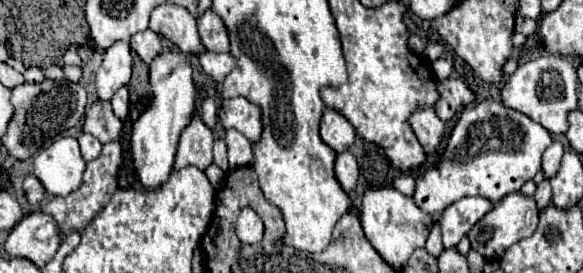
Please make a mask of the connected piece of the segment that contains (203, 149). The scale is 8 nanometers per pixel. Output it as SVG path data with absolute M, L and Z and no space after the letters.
M195 114L181 134L175 168L179 170L185 166L195 166L199 170L205 170L207 166L211 166L214 140L212 130L205 126L199 114Z

